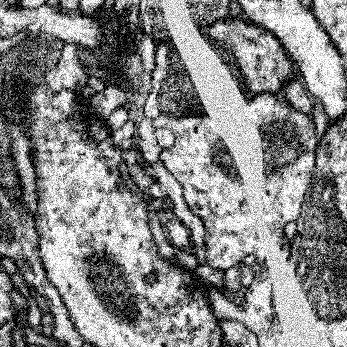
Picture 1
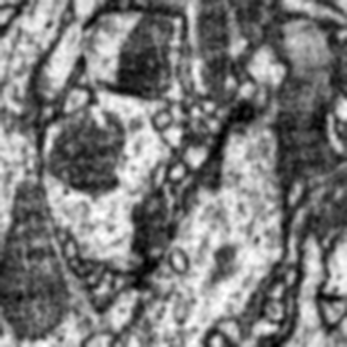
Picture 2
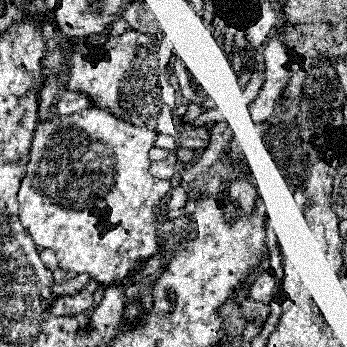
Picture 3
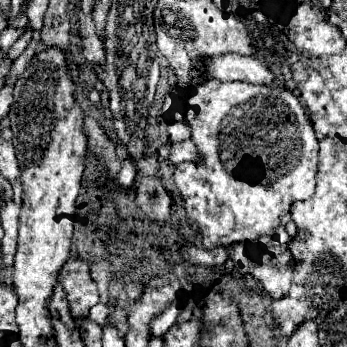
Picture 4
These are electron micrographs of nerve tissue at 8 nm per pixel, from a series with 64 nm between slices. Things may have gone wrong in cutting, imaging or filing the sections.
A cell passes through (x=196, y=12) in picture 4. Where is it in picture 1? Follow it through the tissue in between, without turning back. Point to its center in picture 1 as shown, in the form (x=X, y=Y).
(x=230, y=61)

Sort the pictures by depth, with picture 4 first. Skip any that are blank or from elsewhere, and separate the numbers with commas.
4, 3, 2, 1

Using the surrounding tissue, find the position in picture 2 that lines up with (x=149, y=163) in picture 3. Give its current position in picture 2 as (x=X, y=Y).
(x=156, y=130)

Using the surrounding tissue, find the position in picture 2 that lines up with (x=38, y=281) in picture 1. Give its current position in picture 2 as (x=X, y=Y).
(x=291, y=266)

